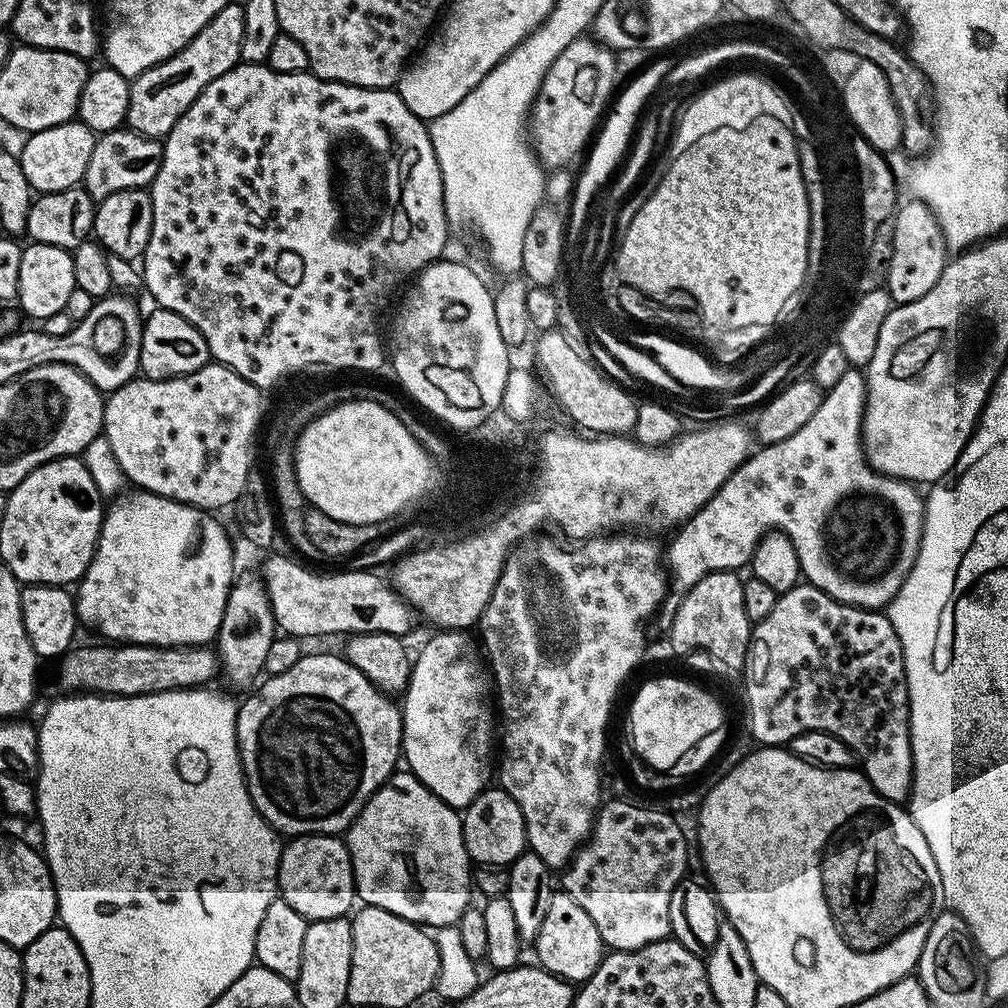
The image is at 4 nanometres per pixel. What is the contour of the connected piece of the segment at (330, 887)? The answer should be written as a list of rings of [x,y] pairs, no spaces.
[[[309,834],[289,839],[280,850],[276,887],[279,899],[294,906],[309,922],[348,916],[358,897],[347,843],[336,834]]]

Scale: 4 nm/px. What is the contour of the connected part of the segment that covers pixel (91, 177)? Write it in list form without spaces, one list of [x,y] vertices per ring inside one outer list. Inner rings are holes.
[[[118,127],[113,132],[101,132],[96,136],[94,154],[90,154],[82,186],[96,202],[118,190],[147,189],[158,174],[163,157],[164,146],[157,137],[143,136],[123,127]]]

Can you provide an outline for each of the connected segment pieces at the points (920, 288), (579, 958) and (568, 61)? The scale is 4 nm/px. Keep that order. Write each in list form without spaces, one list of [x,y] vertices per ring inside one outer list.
[[[912,198],[909,201],[909,204],[901,203],[894,213],[894,254],[890,258],[886,287],[896,304],[909,304],[922,298],[922,294],[930,294],[934,282],[938,282],[945,264],[950,259],[950,249],[944,241],[944,231],[936,215],[921,200]]]
[[[563,890],[553,891],[552,901],[542,926],[534,941],[539,967],[553,972],[555,976],[569,982],[583,982],[589,980],[604,961],[606,945],[598,934],[598,926],[594,926],[594,918],[570,898],[570,894]]]
[[[581,38],[570,42],[570,46],[566,46],[558,58],[554,58],[530,113],[530,143],[541,165],[552,170],[563,169],[571,165],[571,160],[580,151],[583,153],[589,147],[613,99],[616,56],[613,49],[601,44],[599,40]]]

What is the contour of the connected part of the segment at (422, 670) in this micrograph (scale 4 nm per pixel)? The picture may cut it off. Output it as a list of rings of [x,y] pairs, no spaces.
[[[440,630],[432,635],[436,636],[425,642],[420,653],[415,653],[412,677],[408,679],[408,687],[402,696],[402,756],[406,764],[408,760],[407,767],[439,800],[444,800],[452,808],[463,810],[479,792],[484,791],[488,763],[494,760],[494,756],[491,756],[494,681],[477,641],[472,641],[467,631]]]

